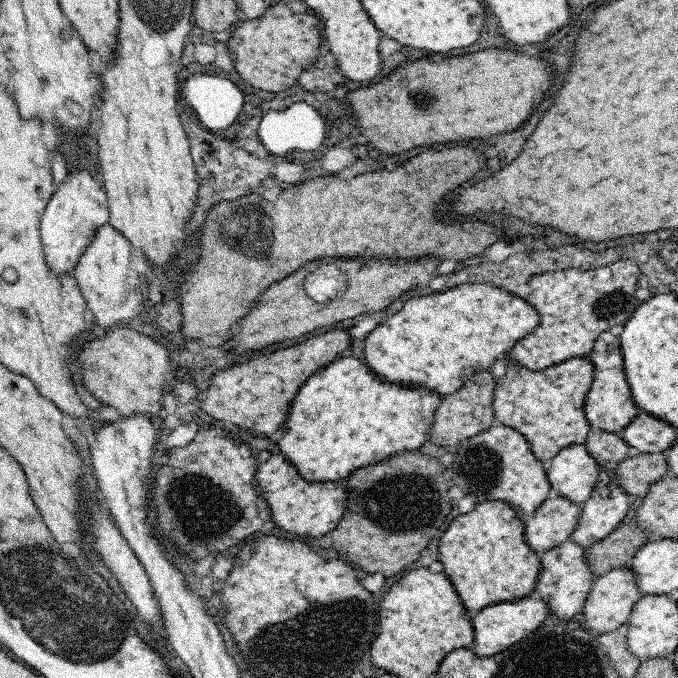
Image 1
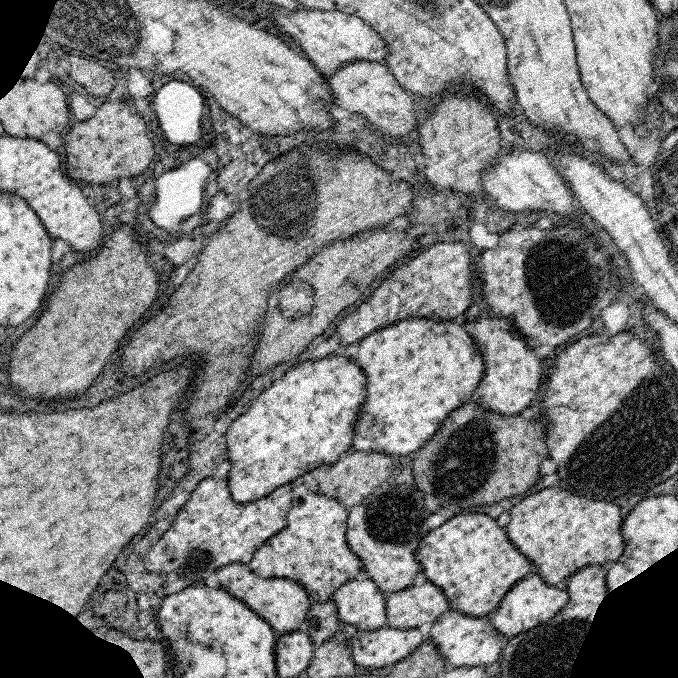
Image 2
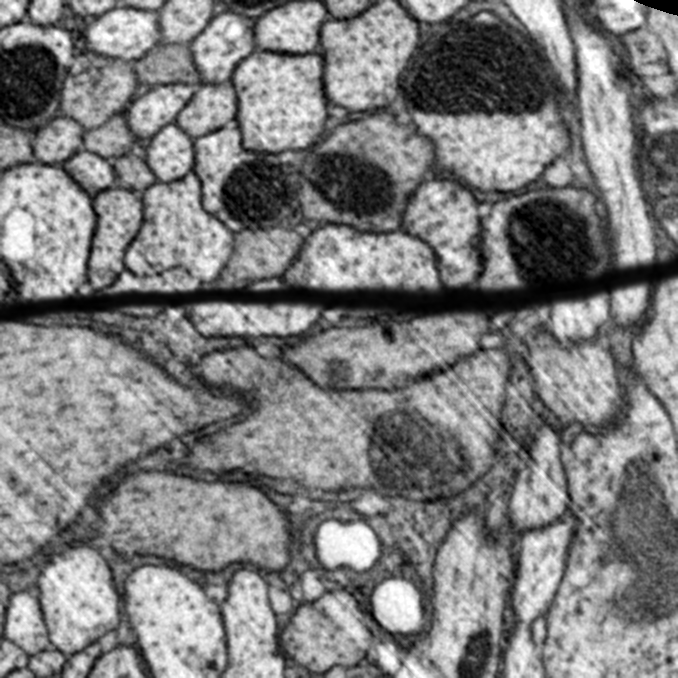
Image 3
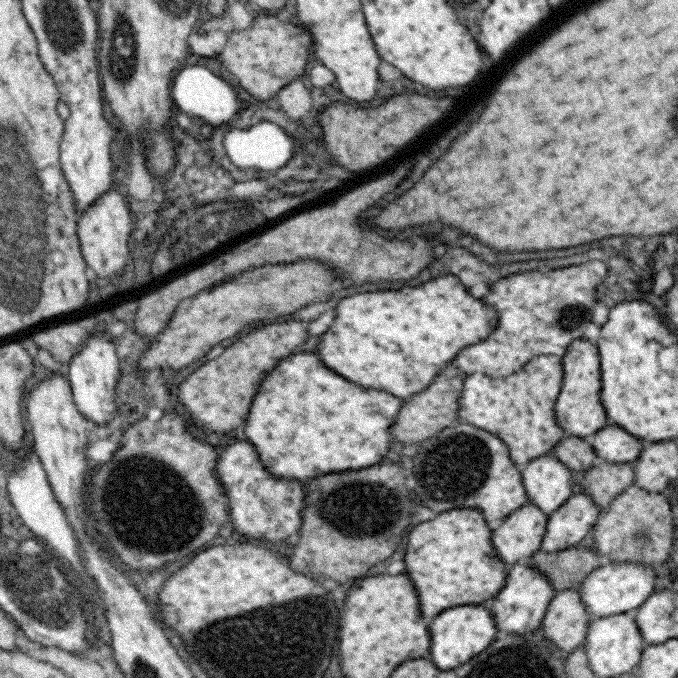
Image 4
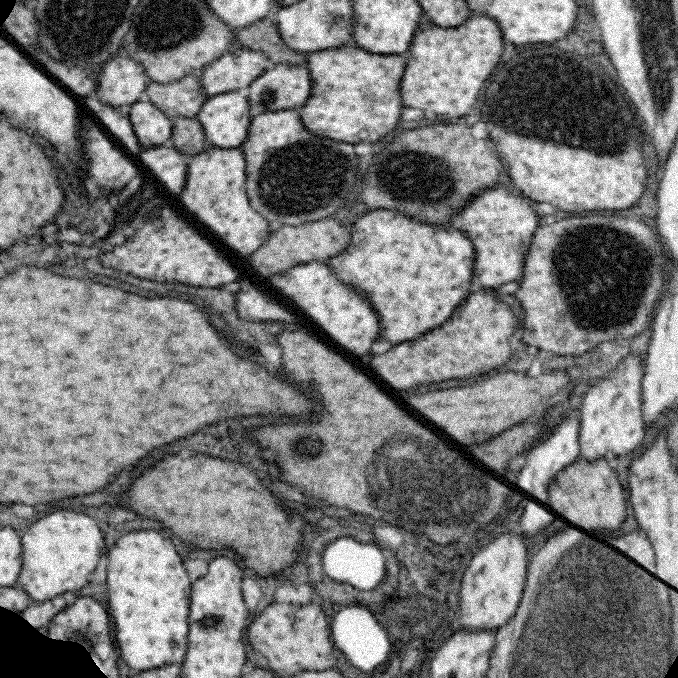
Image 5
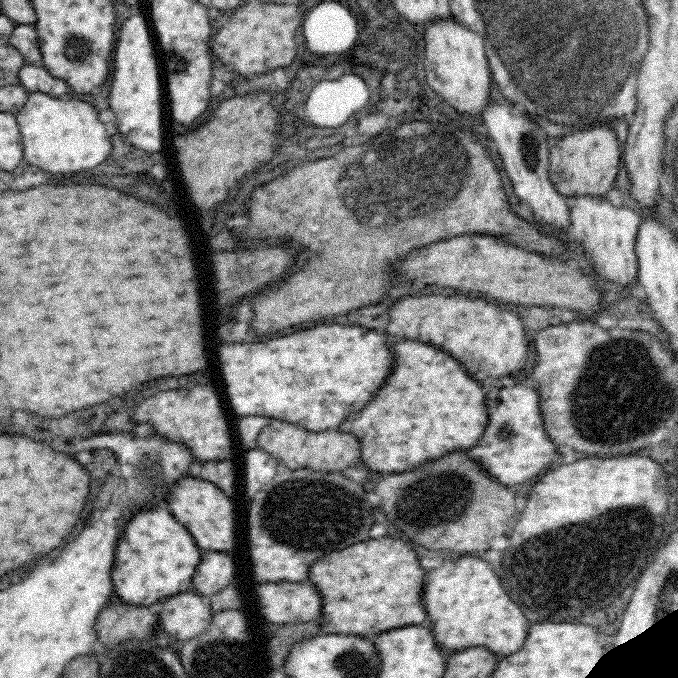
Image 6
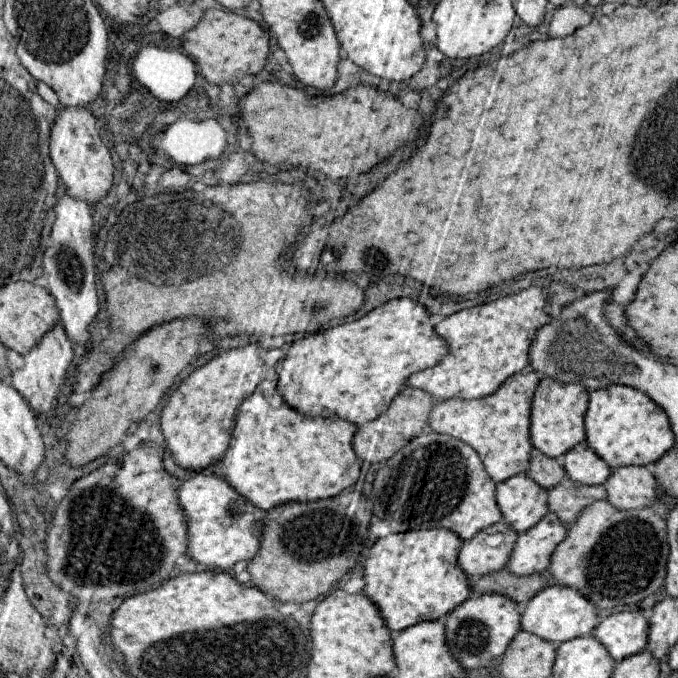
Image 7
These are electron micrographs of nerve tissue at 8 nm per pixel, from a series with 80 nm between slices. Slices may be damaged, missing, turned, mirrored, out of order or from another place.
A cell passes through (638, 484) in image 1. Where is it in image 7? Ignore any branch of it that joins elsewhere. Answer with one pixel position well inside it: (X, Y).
(568, 499)

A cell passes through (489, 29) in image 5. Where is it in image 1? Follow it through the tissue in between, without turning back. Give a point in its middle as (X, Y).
(422, 621)

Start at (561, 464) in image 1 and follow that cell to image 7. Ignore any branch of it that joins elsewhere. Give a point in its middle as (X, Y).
(522, 503)

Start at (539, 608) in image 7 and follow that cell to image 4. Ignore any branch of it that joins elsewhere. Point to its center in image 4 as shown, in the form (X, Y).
(614, 588)

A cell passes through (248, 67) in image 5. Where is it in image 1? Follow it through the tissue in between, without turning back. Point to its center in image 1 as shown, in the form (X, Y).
(601, 514)

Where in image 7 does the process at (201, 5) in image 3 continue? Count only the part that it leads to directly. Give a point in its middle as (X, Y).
(529, 659)

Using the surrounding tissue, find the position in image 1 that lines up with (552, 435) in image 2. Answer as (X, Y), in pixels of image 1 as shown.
(330, 573)

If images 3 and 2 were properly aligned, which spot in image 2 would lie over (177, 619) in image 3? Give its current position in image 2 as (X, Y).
(17, 255)

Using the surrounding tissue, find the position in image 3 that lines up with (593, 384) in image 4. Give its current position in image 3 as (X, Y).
(105, 236)

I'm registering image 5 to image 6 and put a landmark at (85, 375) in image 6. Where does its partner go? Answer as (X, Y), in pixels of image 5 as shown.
(78, 309)

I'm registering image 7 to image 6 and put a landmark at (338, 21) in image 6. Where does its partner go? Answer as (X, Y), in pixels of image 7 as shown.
(162, 72)

